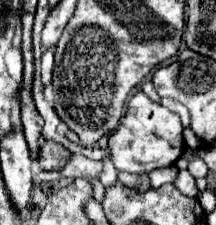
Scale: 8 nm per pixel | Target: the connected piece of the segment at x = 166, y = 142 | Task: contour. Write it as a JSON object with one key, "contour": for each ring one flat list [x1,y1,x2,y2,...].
{"contour":[[137,92,129,108,125,112,125,118,121,124,111,132,109,136,109,148,111,148,111,162,117,170,125,172,151,172,155,168,167,168,175,164,183,152,183,126,177,114,169,112,165,106,151,102,143,92]]}

